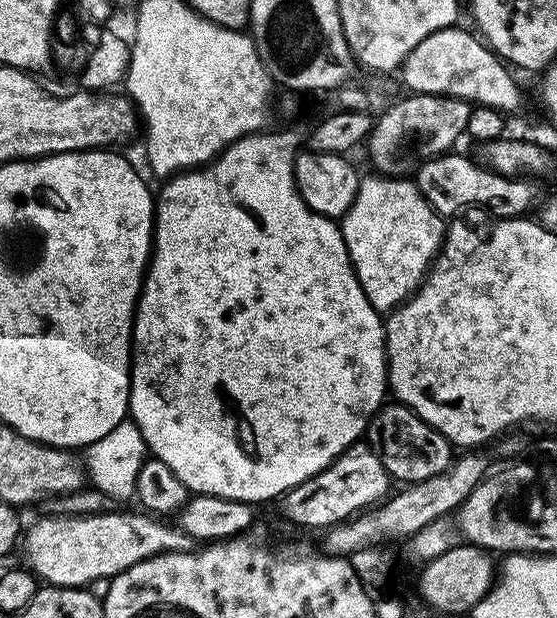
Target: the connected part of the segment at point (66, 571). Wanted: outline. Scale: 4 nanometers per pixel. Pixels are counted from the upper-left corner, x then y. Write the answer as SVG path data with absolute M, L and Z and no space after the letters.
M108 510L92 516L43 514L21 536L21 552L23 548L26 567L48 585L81 588L91 586L94 580L102 576L110 578L121 574L145 558L153 558L162 552L190 552L196 547L197 541L174 523L139 512Z

